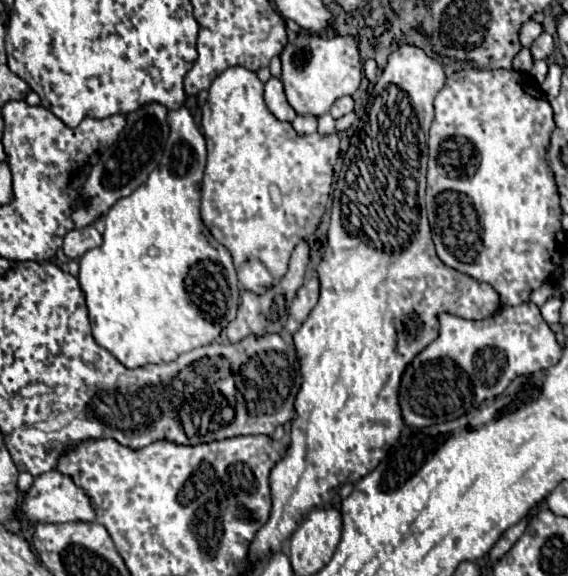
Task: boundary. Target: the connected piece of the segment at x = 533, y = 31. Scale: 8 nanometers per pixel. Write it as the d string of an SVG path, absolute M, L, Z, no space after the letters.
M529 20L519 33L520 40L523 40L523 47L528 48L528 40L536 40L542 33L543 27L540 23L535 20Z

